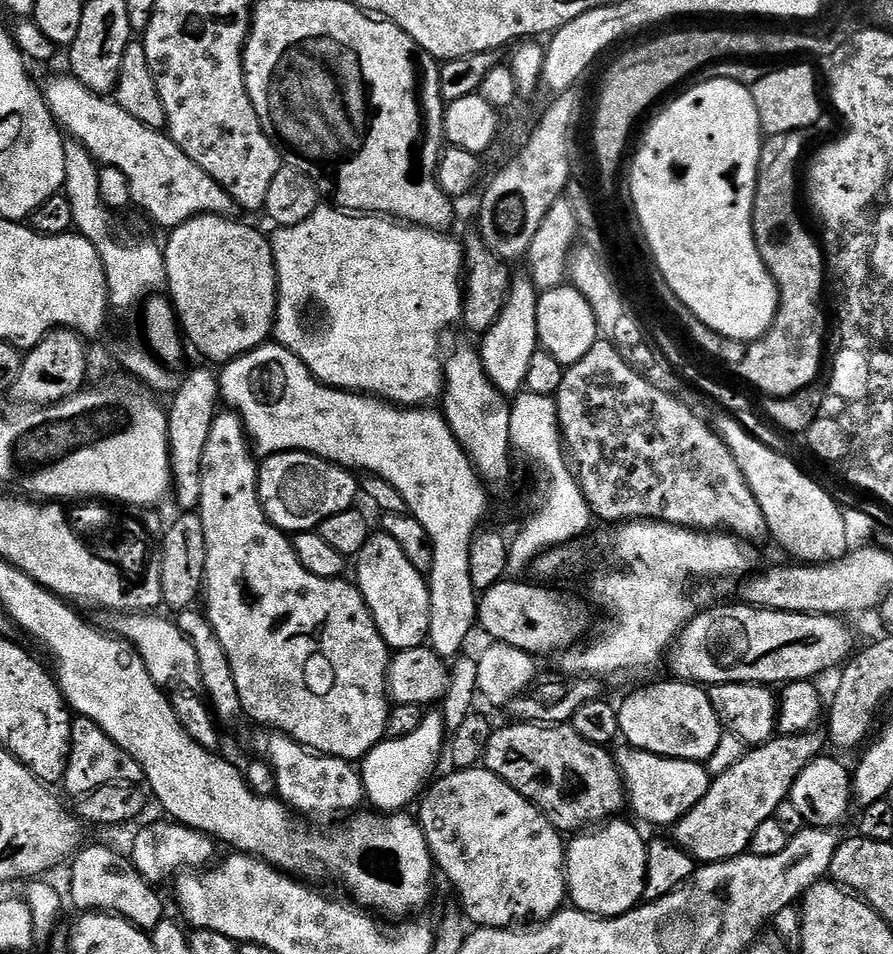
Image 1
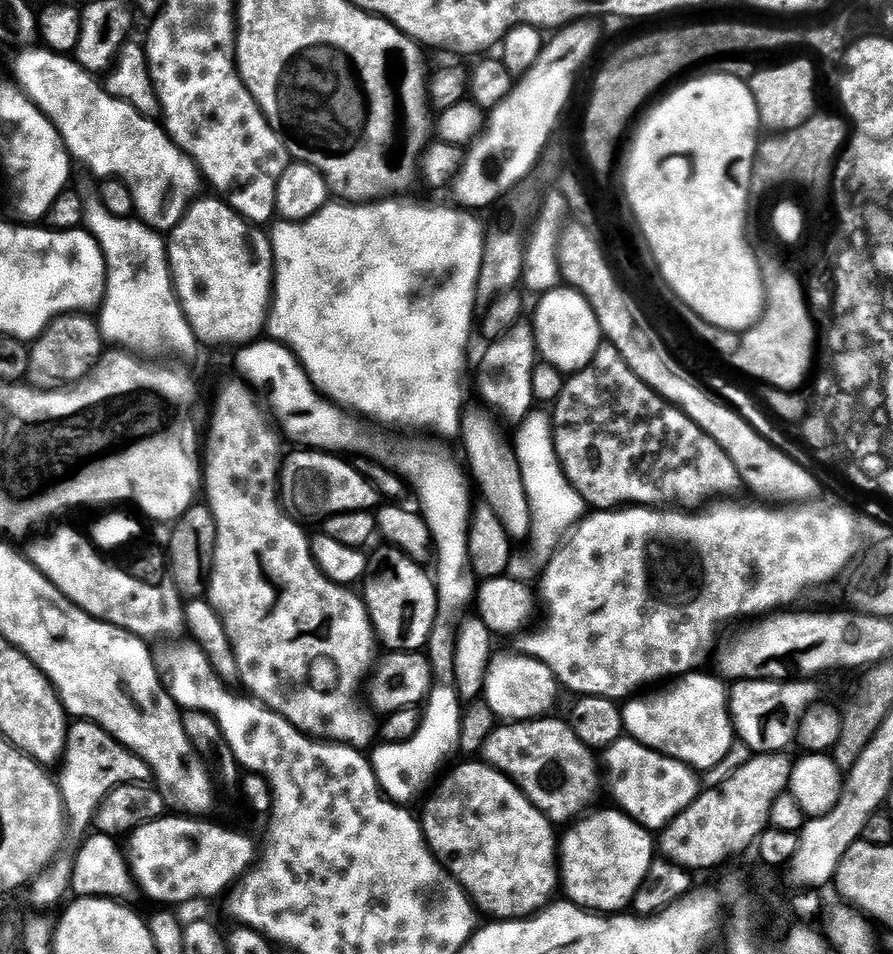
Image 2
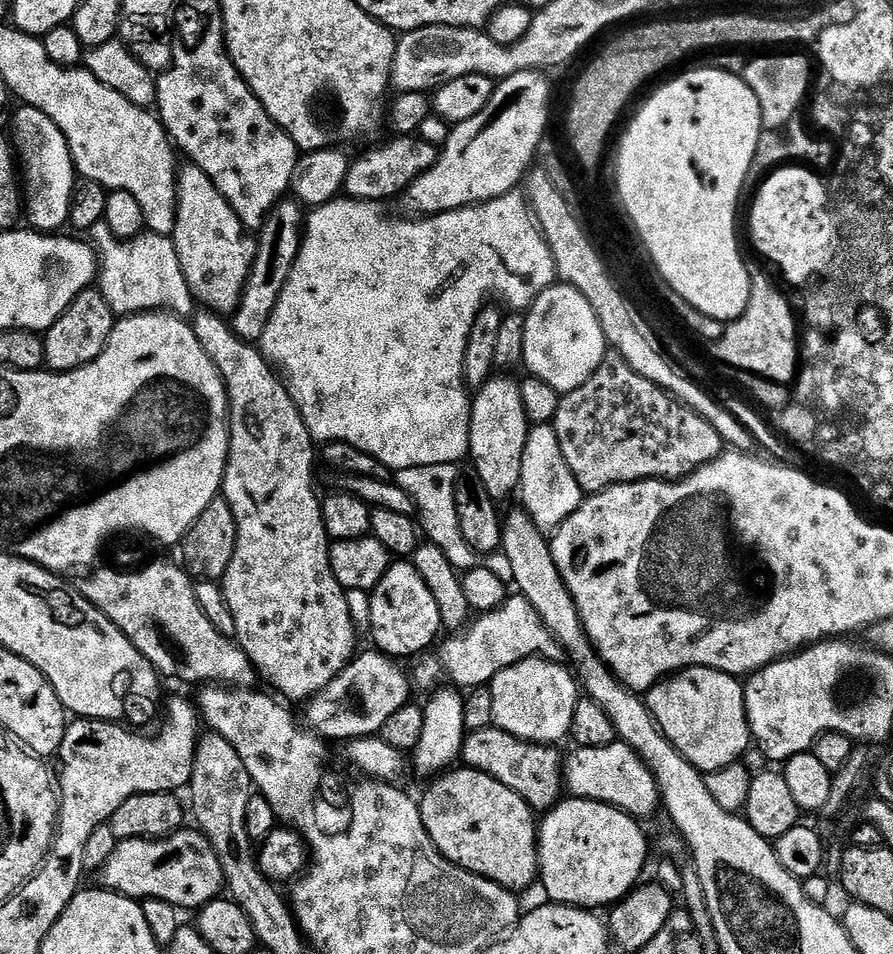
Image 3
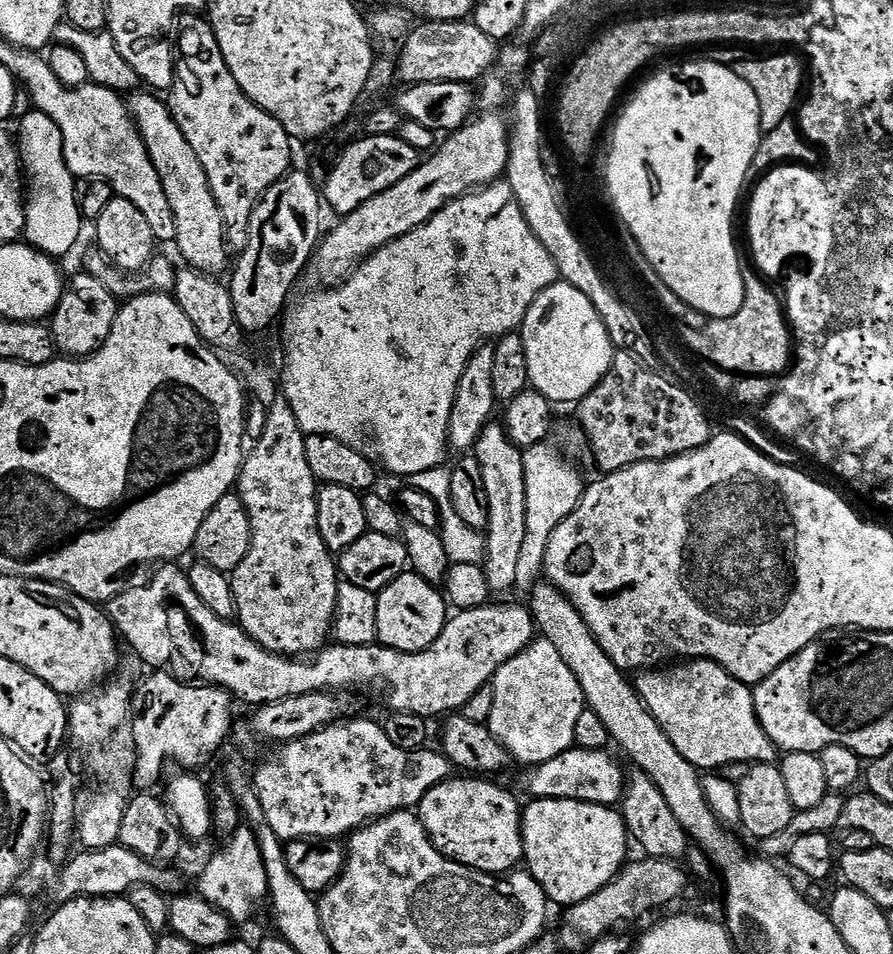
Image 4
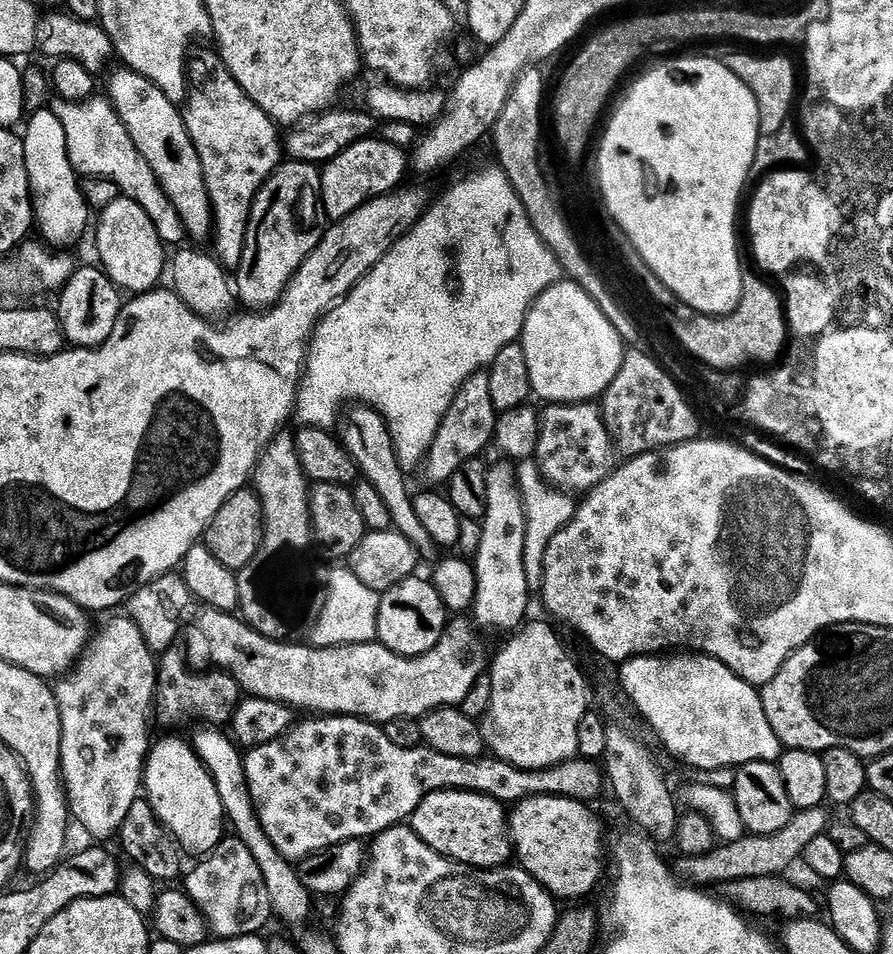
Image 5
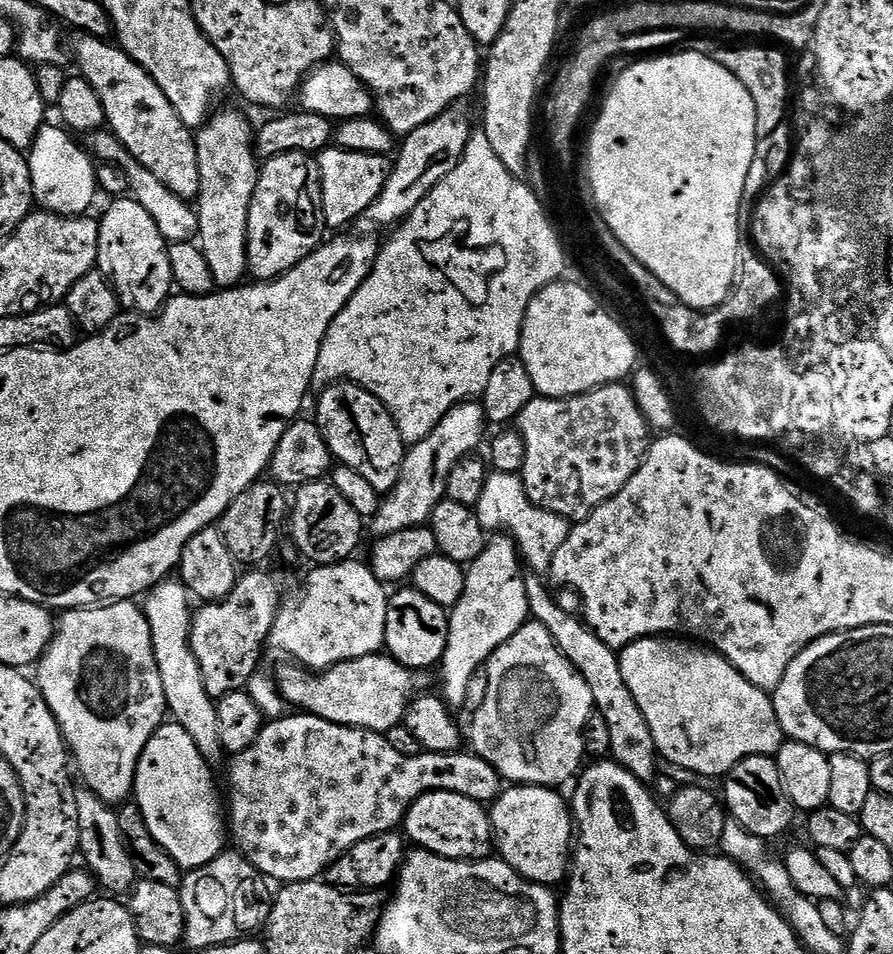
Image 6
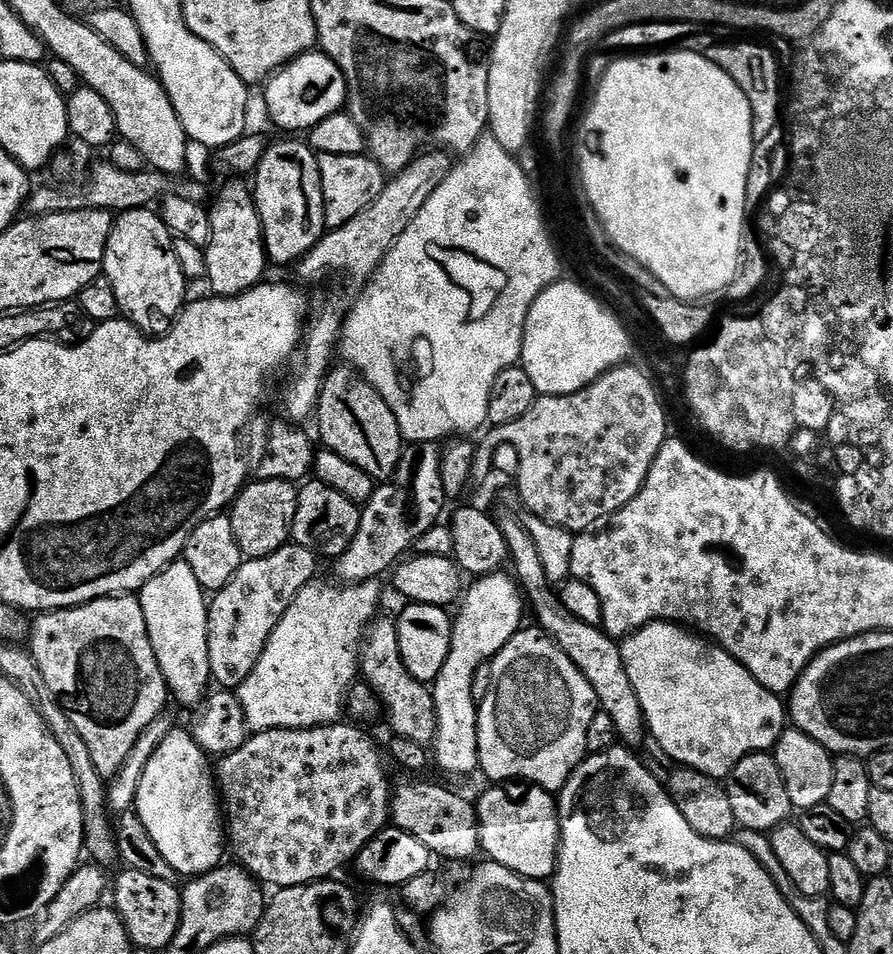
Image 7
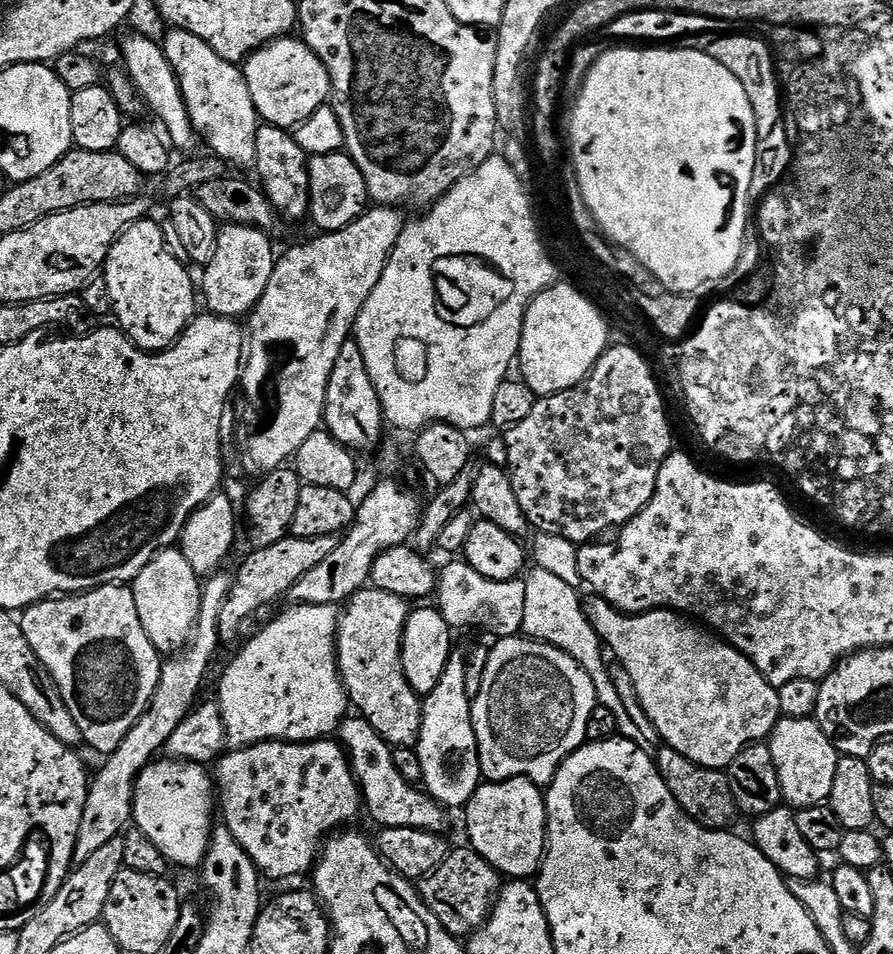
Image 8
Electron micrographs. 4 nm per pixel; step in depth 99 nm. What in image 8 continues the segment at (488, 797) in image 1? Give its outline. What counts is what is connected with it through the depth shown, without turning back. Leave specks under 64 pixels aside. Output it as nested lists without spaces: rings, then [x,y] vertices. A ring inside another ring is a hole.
[[[359,714],[349,715],[340,726],[338,740],[348,757],[348,761],[352,764],[352,772],[355,773],[356,780],[360,784],[363,807],[366,809],[367,815],[368,812],[372,815],[372,820],[376,826],[380,828],[413,828],[414,830],[438,833],[445,831],[445,809],[427,792],[421,790],[417,785],[408,784],[406,778],[402,778],[402,774],[398,774],[398,770],[392,761],[392,745],[377,734],[374,726],[370,726],[368,720]]]

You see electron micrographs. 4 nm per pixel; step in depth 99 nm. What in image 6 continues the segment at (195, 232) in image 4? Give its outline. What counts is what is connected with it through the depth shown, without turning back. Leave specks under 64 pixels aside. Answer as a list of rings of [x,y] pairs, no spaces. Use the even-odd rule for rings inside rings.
[[[87,34],[77,35],[76,52],[74,48],[74,64],[78,67],[79,75],[94,86],[98,98],[102,98],[102,110],[107,127],[113,136],[117,136],[120,144],[133,156],[142,167],[150,170],[158,182],[162,182],[175,196],[181,196],[183,200],[192,202],[200,195],[200,171],[198,170],[198,154],[196,153],[196,141],[193,133],[178,118],[170,98],[162,94],[158,82],[138,62],[134,62],[126,55],[123,48],[107,39]]]

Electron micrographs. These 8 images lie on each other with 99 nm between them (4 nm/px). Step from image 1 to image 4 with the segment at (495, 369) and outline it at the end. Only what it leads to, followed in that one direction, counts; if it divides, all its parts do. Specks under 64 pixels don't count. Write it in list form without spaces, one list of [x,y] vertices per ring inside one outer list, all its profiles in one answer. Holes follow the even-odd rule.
[[[489,422],[484,425],[474,449],[478,466],[482,466],[482,483],[486,485],[486,502],[490,506],[490,518],[486,529],[487,560],[482,567],[488,579],[489,589],[493,593],[508,592],[516,584],[516,575],[520,572],[520,555],[526,552],[526,474],[523,472],[524,453],[514,442],[510,442],[508,430],[500,422]]]

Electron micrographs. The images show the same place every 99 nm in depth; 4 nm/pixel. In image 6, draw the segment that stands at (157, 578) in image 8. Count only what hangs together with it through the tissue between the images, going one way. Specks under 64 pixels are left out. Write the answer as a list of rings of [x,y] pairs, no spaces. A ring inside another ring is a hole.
[[[168,578],[151,589],[147,593],[146,599],[148,601],[143,601],[142,607],[150,626],[152,649],[162,678],[162,690],[167,711],[170,713],[171,719],[190,734],[194,745],[208,763],[216,766],[220,756],[222,757],[220,727],[218,726],[216,704],[213,697],[206,694],[204,675],[200,669],[200,657],[196,655],[192,641],[194,608],[193,605],[188,605],[190,593],[179,579]]]

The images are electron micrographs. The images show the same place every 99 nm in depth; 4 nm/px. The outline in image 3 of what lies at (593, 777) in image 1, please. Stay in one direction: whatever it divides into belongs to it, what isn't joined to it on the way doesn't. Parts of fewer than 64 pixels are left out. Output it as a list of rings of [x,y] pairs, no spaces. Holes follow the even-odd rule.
[[[493,726],[465,735],[460,760],[463,767],[490,774],[490,778],[502,782],[502,786],[510,786],[514,794],[522,797],[537,813],[543,814],[560,803],[565,791],[560,750],[550,744],[532,744],[529,740],[520,740],[514,734]]]

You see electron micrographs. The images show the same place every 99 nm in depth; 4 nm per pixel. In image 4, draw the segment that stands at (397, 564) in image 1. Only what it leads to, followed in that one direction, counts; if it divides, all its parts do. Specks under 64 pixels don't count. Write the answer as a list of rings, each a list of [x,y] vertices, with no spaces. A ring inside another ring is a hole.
[[[414,571],[403,572],[390,586],[386,586],[376,598],[378,606],[377,641],[395,652],[420,652],[428,648],[442,634],[450,619],[450,608],[441,589],[428,584]]]

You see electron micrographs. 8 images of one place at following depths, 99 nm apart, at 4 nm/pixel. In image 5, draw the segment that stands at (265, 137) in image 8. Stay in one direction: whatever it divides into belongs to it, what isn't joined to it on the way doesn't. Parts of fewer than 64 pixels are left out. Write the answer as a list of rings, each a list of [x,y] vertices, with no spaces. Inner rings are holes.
[[[289,159],[281,163],[266,183],[260,187],[252,204],[248,219],[246,246],[242,250],[242,262],[234,269],[234,288],[253,309],[262,310],[271,306],[284,295],[296,271],[324,236],[320,203],[321,169],[314,164]]]

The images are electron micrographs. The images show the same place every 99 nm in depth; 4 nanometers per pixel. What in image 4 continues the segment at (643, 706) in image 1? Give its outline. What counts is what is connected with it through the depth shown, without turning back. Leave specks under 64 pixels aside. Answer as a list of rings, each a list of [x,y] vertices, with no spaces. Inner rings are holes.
[[[693,660],[680,662],[675,666],[664,666],[659,670],[644,670],[635,677],[634,687],[652,717],[658,722],[658,726],[662,726],[666,738],[674,742],[678,754],[682,754],[682,758],[686,758],[696,769],[724,770],[727,764],[747,765],[749,762],[771,764],[777,759],[776,745],[770,742],[766,730],[762,730],[758,722],[752,688],[743,684],[741,680],[734,679],[714,661]]]

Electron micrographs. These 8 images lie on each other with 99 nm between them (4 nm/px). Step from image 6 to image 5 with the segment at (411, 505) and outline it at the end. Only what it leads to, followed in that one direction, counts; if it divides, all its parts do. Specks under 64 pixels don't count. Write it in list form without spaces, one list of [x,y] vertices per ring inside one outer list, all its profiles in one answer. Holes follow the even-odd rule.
[[[481,370],[473,374],[456,392],[456,397],[450,402],[450,410],[442,418],[438,426],[438,434],[430,446],[428,455],[422,465],[422,473],[429,480],[429,485],[444,486],[466,462],[483,457],[484,451],[490,448],[494,441],[496,417],[498,415],[493,399],[490,398],[490,378],[487,371]]]

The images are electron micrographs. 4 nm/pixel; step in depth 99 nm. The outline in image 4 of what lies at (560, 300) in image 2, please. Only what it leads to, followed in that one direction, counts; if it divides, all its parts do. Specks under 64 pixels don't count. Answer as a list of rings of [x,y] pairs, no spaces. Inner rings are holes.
[[[557,280],[531,304],[520,333],[529,385],[553,404],[576,404],[609,372],[616,353],[605,323],[586,294]]]

